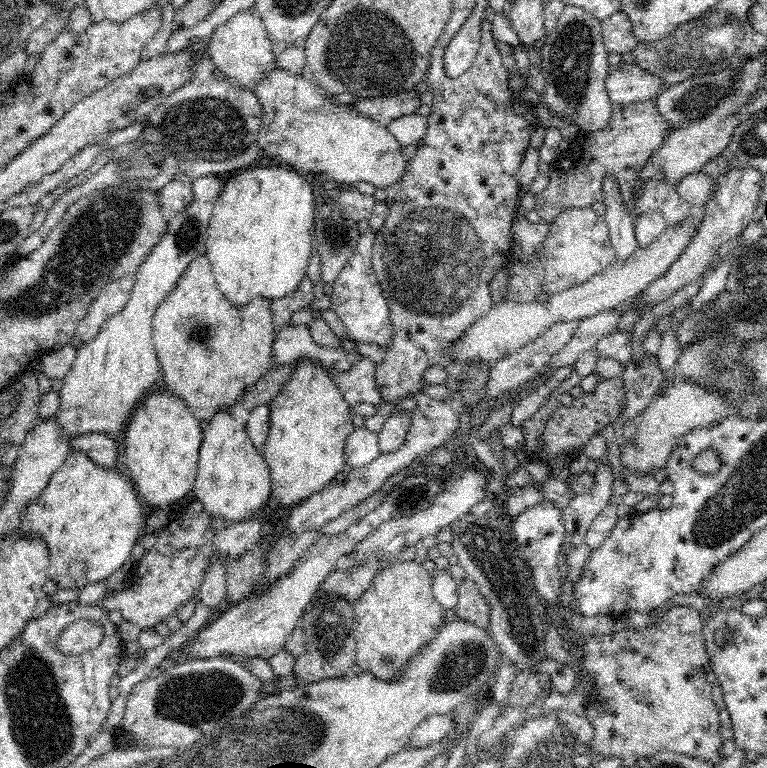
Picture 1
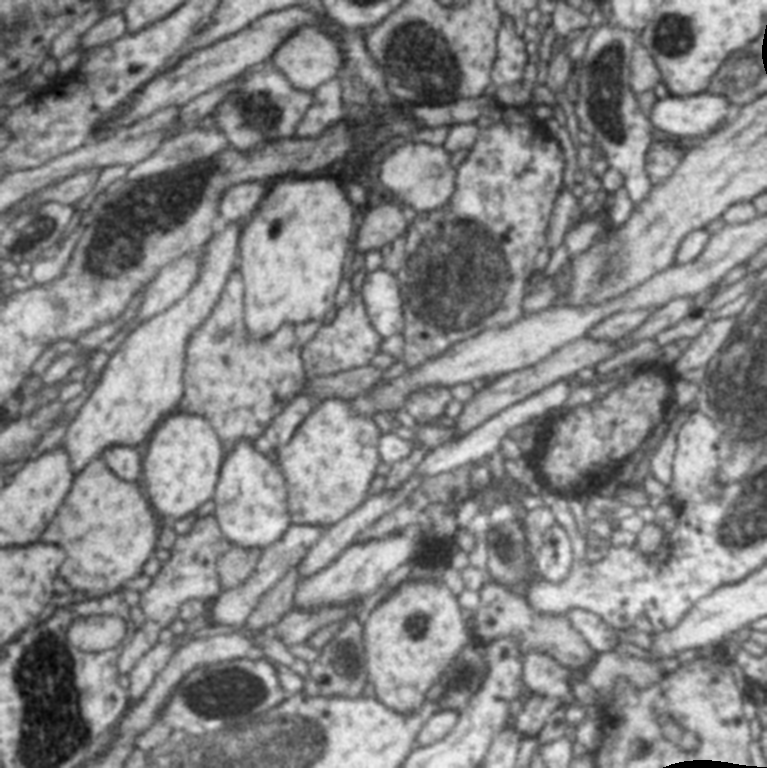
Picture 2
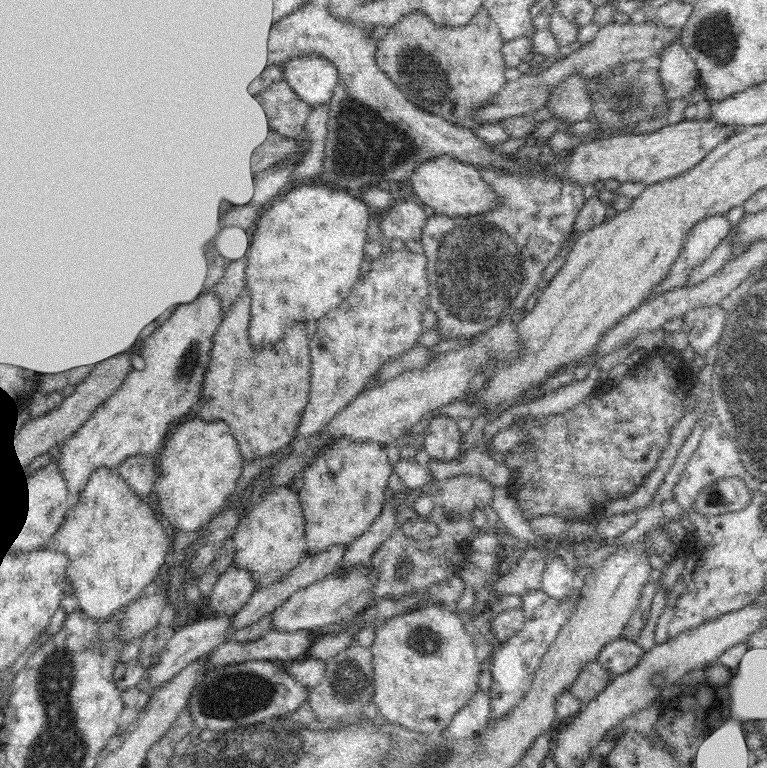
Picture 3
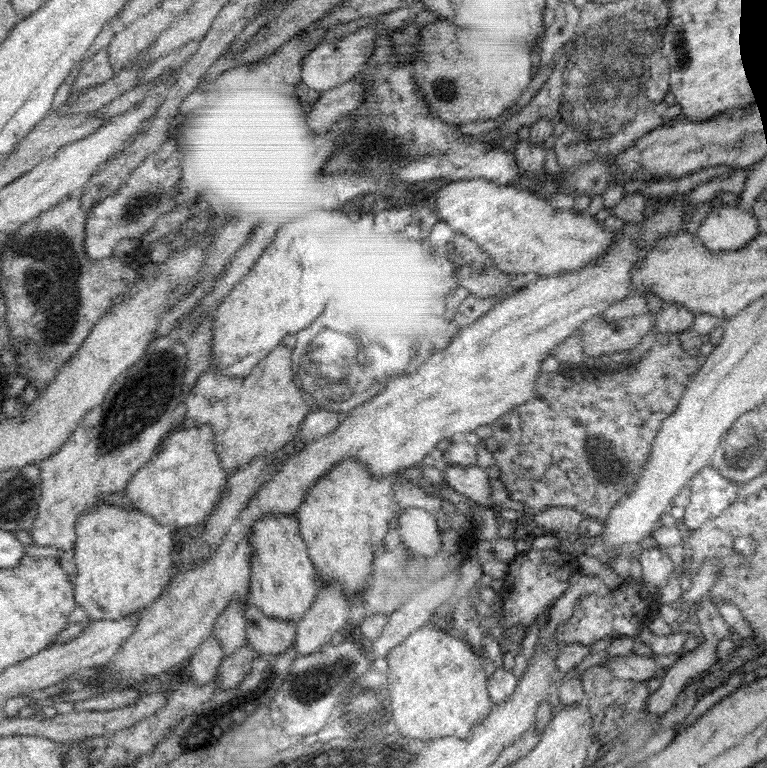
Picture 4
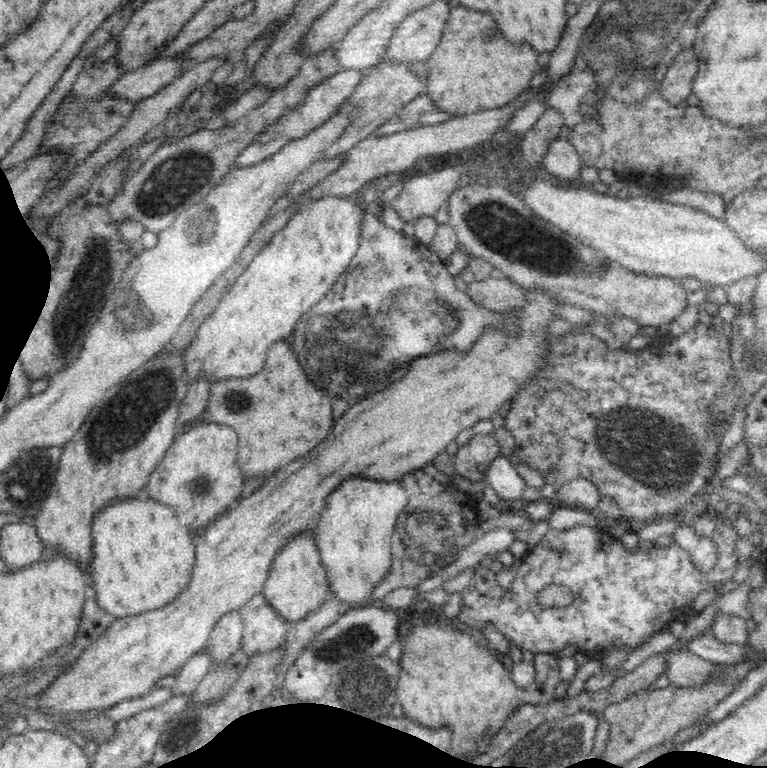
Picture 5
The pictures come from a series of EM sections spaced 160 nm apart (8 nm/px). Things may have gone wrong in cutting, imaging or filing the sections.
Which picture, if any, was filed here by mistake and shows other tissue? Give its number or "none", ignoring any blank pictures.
none

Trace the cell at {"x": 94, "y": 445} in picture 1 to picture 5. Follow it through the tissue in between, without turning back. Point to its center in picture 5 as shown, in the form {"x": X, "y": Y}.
{"x": 201, "y": 479}

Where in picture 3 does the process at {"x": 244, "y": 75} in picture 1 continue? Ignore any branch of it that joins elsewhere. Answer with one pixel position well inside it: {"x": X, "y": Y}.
{"x": 314, "y": 79}

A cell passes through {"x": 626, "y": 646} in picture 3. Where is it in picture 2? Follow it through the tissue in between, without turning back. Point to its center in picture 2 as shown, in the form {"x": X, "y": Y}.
{"x": 602, "y": 638}

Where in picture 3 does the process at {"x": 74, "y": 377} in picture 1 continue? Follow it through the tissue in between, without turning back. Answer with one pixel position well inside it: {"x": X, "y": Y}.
{"x": 172, "y": 364}

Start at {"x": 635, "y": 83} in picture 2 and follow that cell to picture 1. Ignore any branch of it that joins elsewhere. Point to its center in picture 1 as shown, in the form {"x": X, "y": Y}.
{"x": 618, "y": 36}

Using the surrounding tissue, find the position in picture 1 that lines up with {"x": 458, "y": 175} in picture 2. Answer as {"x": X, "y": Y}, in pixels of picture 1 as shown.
{"x": 428, "y": 164}

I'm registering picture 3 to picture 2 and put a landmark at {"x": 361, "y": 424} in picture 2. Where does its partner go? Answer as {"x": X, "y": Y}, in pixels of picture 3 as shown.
{"x": 369, "y": 426}

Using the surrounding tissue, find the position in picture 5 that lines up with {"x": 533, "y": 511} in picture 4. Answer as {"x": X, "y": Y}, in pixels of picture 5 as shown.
{"x": 546, "y": 491}

